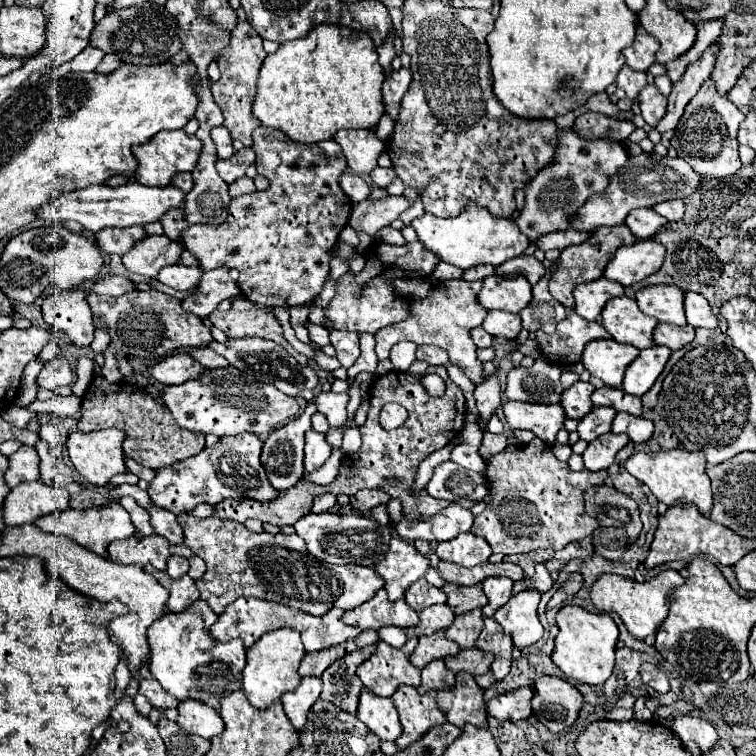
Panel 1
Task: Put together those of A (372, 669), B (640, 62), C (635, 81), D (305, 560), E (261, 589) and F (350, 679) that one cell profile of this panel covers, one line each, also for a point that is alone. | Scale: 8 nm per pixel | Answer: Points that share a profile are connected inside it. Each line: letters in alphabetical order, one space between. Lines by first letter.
A
B
C
D E
F

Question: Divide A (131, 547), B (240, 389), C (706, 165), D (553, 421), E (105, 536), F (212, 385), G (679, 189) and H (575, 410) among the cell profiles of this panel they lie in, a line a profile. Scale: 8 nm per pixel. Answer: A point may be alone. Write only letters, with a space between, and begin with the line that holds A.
A
B F
C
D
E
G
H

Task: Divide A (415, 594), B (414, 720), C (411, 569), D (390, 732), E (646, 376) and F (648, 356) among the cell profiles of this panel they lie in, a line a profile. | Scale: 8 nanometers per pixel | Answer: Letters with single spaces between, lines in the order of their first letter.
A
B
C
D
E F

